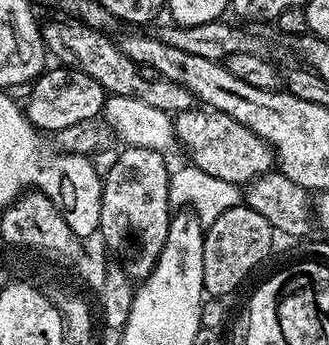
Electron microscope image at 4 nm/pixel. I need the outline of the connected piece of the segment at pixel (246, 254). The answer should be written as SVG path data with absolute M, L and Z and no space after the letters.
M245 205L227 208L210 226L203 236L203 290L211 297L227 297L230 291L235 291L247 279L247 274L271 251L271 235L273 228L261 213L253 213Z

